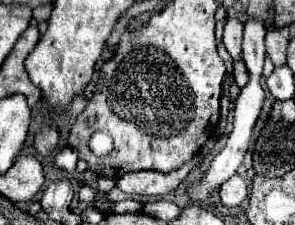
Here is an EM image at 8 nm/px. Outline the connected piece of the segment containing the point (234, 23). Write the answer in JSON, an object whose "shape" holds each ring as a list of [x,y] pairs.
{"shape":[[[227,16],[223,28],[223,44],[233,58],[241,58],[241,34],[243,34],[243,22],[235,16]]]}

